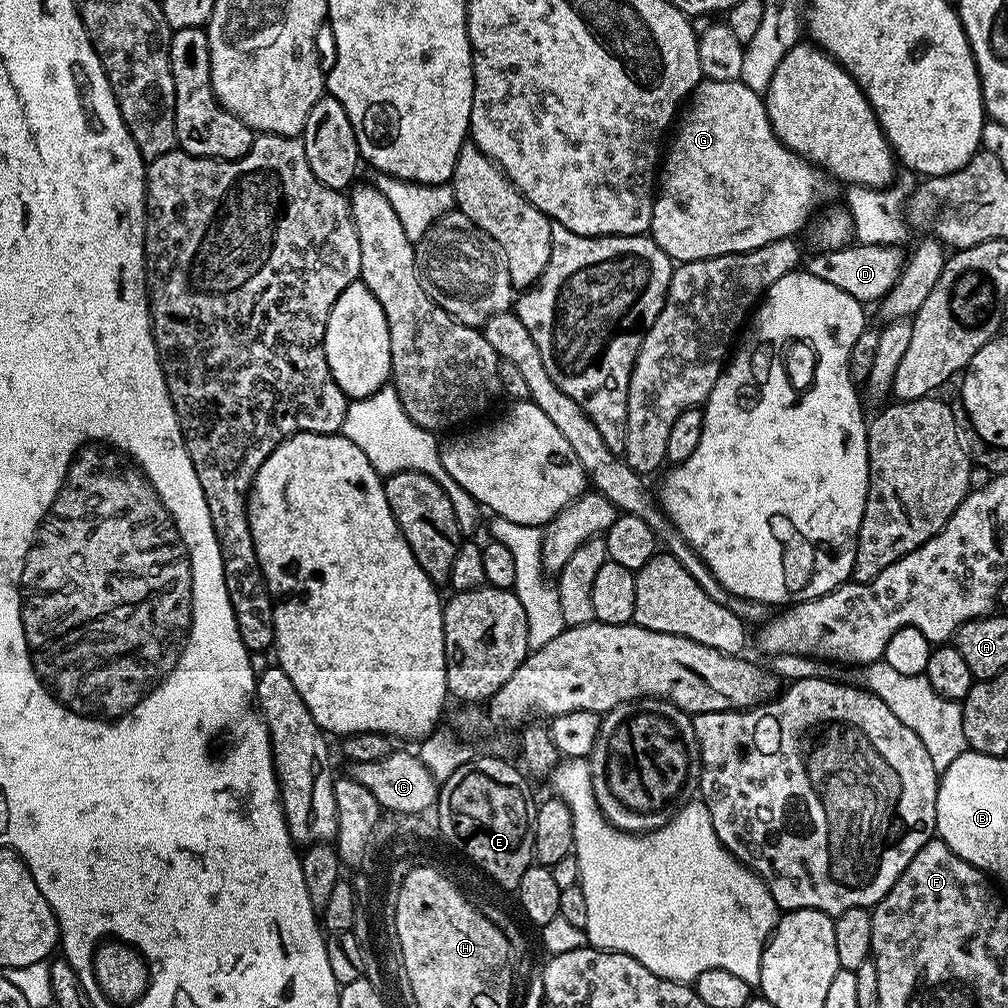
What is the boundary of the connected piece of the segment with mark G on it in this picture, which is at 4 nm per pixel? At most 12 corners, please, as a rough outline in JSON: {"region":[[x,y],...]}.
{"region":[[701,79],[650,229],[673,262],[795,237],[829,177]]}

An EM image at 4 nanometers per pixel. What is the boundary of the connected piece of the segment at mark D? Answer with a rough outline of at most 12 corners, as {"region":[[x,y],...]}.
{"region":[[894,244],[816,250],[806,270],[868,306],[898,282]]}

